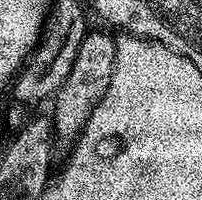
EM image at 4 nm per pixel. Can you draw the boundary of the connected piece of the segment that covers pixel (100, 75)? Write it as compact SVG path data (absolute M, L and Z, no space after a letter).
M87 31L80 42L80 50L76 50L76 62L72 62L72 70L68 70L68 78L59 86L52 97L52 132L67 142L78 139L84 130L88 118L92 118L92 110L100 98L104 98L104 90L108 90L108 82L112 82L112 66L116 58L115 37L106 32Z

